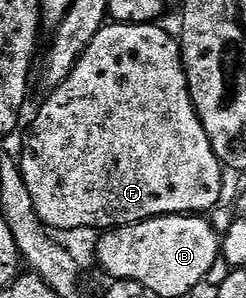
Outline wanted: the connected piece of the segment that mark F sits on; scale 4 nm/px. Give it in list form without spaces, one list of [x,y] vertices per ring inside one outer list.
[[[119,23],[105,24],[104,28],[94,35],[90,47],[82,51],[78,63],[66,75],[61,85],[55,86],[52,93],[40,105],[32,126],[27,126],[24,143],[18,162],[22,179],[33,199],[34,211],[38,219],[49,230],[54,229],[96,229],[107,231],[118,229],[121,225],[133,225],[139,221],[149,221],[151,217],[169,217],[170,215],[204,215],[220,201],[220,192],[224,189],[225,170],[220,160],[214,155],[214,147],[210,147],[210,139],[206,139],[206,131],[196,114],[194,103],[190,99],[188,80],[184,64],[180,58],[180,42],[163,29],[163,24],[149,23],[147,25],[122,25]]]

